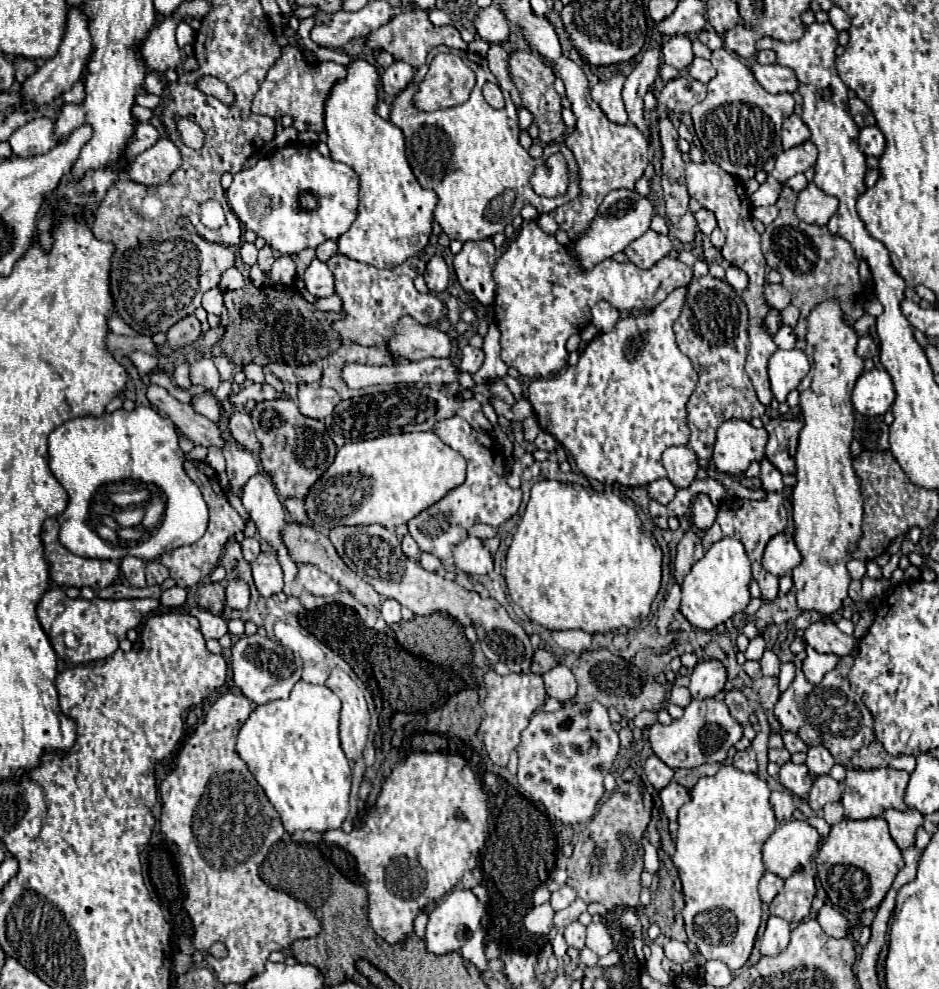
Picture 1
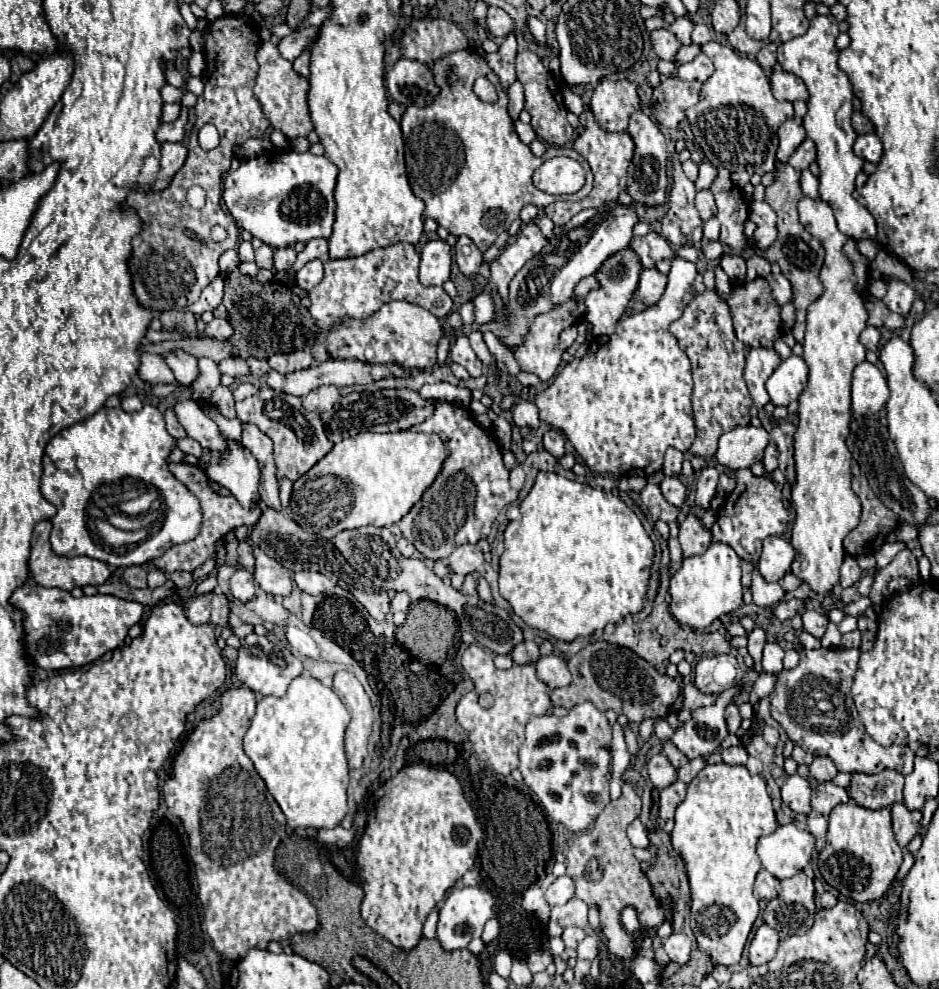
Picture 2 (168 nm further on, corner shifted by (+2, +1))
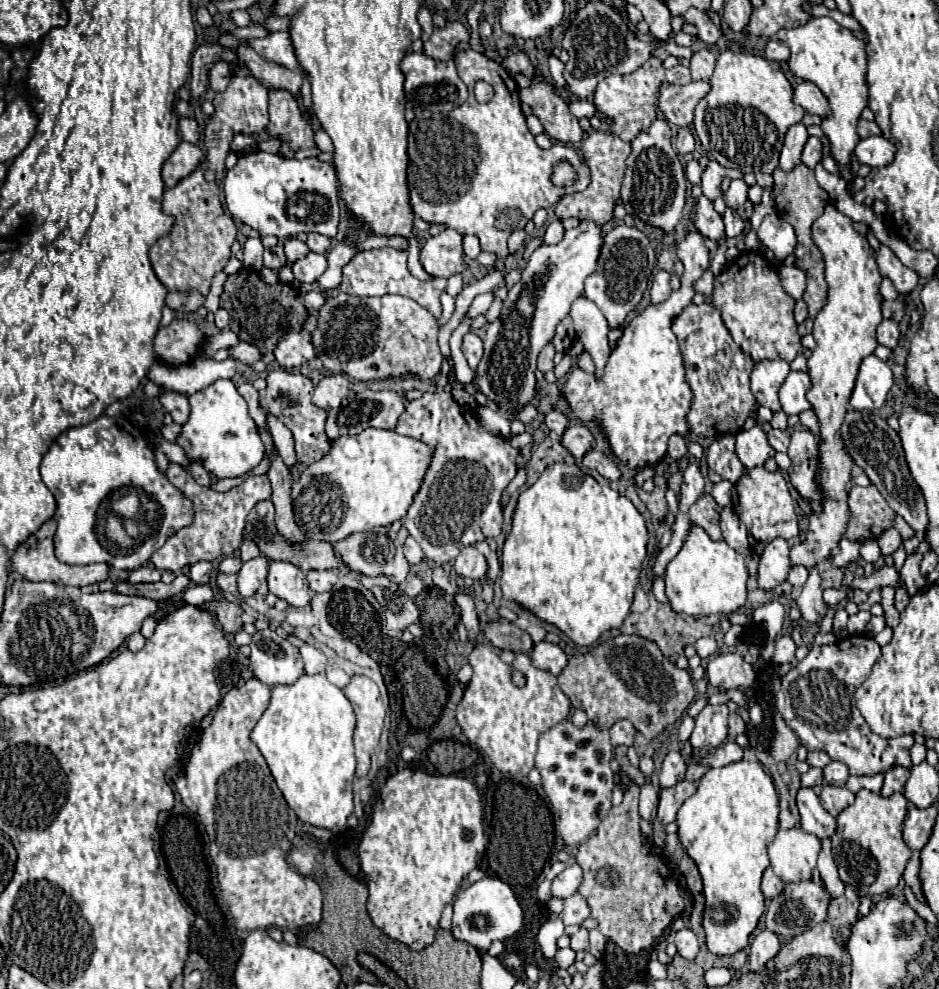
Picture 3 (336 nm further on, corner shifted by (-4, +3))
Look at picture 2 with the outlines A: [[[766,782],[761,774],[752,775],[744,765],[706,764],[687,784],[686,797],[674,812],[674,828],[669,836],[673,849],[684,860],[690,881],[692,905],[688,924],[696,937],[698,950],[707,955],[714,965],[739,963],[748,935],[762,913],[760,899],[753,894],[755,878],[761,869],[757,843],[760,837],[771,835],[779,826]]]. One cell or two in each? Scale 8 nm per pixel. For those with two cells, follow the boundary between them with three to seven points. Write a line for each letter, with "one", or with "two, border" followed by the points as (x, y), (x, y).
A: one

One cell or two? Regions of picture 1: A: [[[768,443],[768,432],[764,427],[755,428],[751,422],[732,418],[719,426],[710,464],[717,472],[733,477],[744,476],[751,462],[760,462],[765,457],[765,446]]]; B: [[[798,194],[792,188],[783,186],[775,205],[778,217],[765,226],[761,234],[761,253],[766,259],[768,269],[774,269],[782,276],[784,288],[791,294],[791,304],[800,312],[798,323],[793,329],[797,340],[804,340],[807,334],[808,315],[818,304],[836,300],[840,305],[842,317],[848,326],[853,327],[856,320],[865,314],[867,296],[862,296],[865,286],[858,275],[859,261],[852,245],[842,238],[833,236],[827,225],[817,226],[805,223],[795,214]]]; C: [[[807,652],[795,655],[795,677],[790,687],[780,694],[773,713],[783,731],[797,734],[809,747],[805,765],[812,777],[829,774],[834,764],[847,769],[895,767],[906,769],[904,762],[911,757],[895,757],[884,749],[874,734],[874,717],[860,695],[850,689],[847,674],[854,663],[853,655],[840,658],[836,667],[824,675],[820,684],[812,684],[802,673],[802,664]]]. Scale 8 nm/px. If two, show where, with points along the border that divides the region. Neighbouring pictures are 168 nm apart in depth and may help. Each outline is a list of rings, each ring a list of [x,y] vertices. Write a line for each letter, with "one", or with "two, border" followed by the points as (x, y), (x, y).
A: one
B: one
C: two, border (808, 746), (821, 743), (835, 763)

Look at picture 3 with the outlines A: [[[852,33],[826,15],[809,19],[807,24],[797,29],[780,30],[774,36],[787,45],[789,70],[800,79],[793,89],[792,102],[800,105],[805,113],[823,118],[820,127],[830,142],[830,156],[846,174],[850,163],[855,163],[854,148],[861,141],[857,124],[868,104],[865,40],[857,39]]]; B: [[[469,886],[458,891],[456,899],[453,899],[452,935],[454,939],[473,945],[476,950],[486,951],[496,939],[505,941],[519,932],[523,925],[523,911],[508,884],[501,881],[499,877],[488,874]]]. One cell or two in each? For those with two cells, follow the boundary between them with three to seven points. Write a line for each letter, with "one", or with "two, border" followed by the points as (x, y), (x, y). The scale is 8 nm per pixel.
A: two, border (800, 80), (804, 79), (812, 82), (826, 99), (828, 113), (822, 117)
B: one

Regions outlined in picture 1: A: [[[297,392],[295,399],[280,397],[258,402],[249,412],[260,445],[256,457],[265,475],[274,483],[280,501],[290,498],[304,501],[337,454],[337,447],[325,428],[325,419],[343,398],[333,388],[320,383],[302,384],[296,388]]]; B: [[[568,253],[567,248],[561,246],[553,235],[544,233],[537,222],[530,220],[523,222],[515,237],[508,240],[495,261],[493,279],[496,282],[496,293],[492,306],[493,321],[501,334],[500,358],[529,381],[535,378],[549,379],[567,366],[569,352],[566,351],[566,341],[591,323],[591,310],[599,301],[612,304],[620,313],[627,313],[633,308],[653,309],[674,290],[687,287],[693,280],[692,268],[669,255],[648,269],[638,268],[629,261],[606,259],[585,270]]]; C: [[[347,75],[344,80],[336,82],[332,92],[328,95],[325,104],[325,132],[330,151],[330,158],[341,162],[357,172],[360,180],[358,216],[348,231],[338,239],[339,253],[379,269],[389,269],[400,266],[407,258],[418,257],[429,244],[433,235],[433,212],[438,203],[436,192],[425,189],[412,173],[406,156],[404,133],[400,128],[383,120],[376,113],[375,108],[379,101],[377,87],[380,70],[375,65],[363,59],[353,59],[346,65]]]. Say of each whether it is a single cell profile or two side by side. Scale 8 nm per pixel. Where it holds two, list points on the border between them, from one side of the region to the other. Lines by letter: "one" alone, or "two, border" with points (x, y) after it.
A: two, border (295, 398), (298, 409), (304, 415), (324, 421)
B: one
C: one

